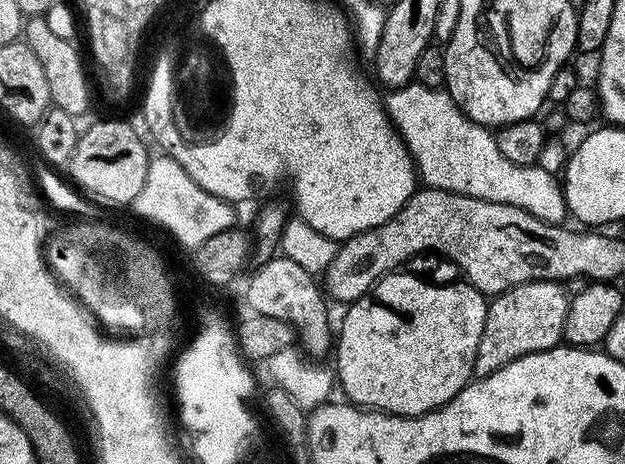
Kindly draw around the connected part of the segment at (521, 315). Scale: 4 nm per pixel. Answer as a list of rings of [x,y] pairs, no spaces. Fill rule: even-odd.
[[[534,280],[494,297],[487,305],[475,368],[492,368],[496,372],[522,356],[560,347],[571,305],[569,292],[563,288],[558,280]]]

